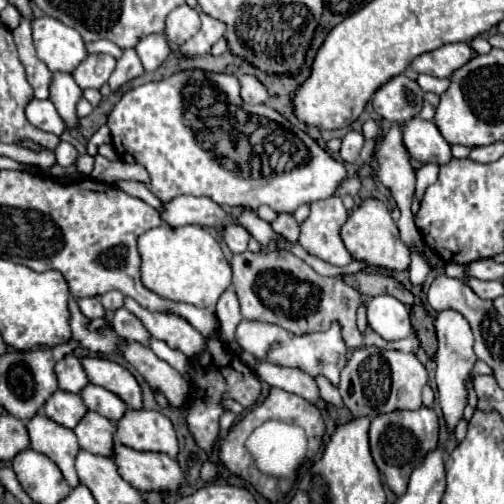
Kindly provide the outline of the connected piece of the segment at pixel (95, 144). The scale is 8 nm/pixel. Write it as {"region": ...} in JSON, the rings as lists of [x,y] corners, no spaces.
{"region":[[[105,124],[104,126],[101,126],[92,136],[92,138],[89,140],[87,144],[87,153],[91,156],[96,156],[98,148],[102,144],[110,144],[111,143],[111,134],[108,126]]]}

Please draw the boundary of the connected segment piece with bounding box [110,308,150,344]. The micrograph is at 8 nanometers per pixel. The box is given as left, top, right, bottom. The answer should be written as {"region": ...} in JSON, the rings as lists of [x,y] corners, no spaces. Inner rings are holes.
{"region":[[[118,308],[114,312],[114,318],[112,318],[112,328],[116,330],[118,336],[122,336],[124,340],[130,340],[130,342],[140,342],[140,344],[148,344],[148,330],[140,324],[140,320],[136,320],[136,316],[132,316],[132,312],[128,312],[126,308]]]}

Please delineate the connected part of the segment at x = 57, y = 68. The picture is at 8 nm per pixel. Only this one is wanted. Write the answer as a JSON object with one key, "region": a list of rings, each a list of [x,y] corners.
{"region":[[[52,16],[32,20],[32,36],[36,54],[50,72],[72,74],[72,68],[78,68],[88,56],[82,36]]]}

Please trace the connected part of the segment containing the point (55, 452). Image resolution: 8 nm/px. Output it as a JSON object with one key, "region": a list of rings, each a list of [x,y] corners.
{"region":[[[36,414],[30,422],[28,422],[28,434],[30,434],[30,442],[34,446],[36,452],[46,454],[64,474],[66,482],[76,488],[76,484],[80,484],[78,476],[76,476],[76,452],[80,450],[76,434],[70,428],[64,428],[60,424],[56,424],[54,420]]]}

